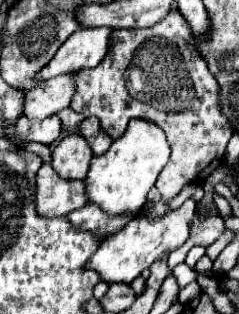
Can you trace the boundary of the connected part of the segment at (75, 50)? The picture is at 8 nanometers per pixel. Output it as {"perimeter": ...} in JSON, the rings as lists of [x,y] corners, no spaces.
{"perimeter":[[[76,30],[70,34],[70,38],[60,46],[60,50],[54,54],[54,58],[44,66],[34,80],[36,82],[46,82],[54,76],[60,74],[72,74],[84,68],[98,66],[102,58],[108,52],[108,42],[110,42],[110,32],[112,30]]]}

